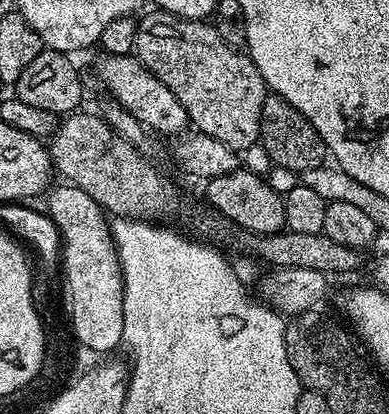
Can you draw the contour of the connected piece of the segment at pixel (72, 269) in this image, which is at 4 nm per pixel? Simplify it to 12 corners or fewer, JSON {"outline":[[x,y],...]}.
{"outline":[[67,182],[46,212],[85,344],[124,339],[124,275],[109,217]]}

